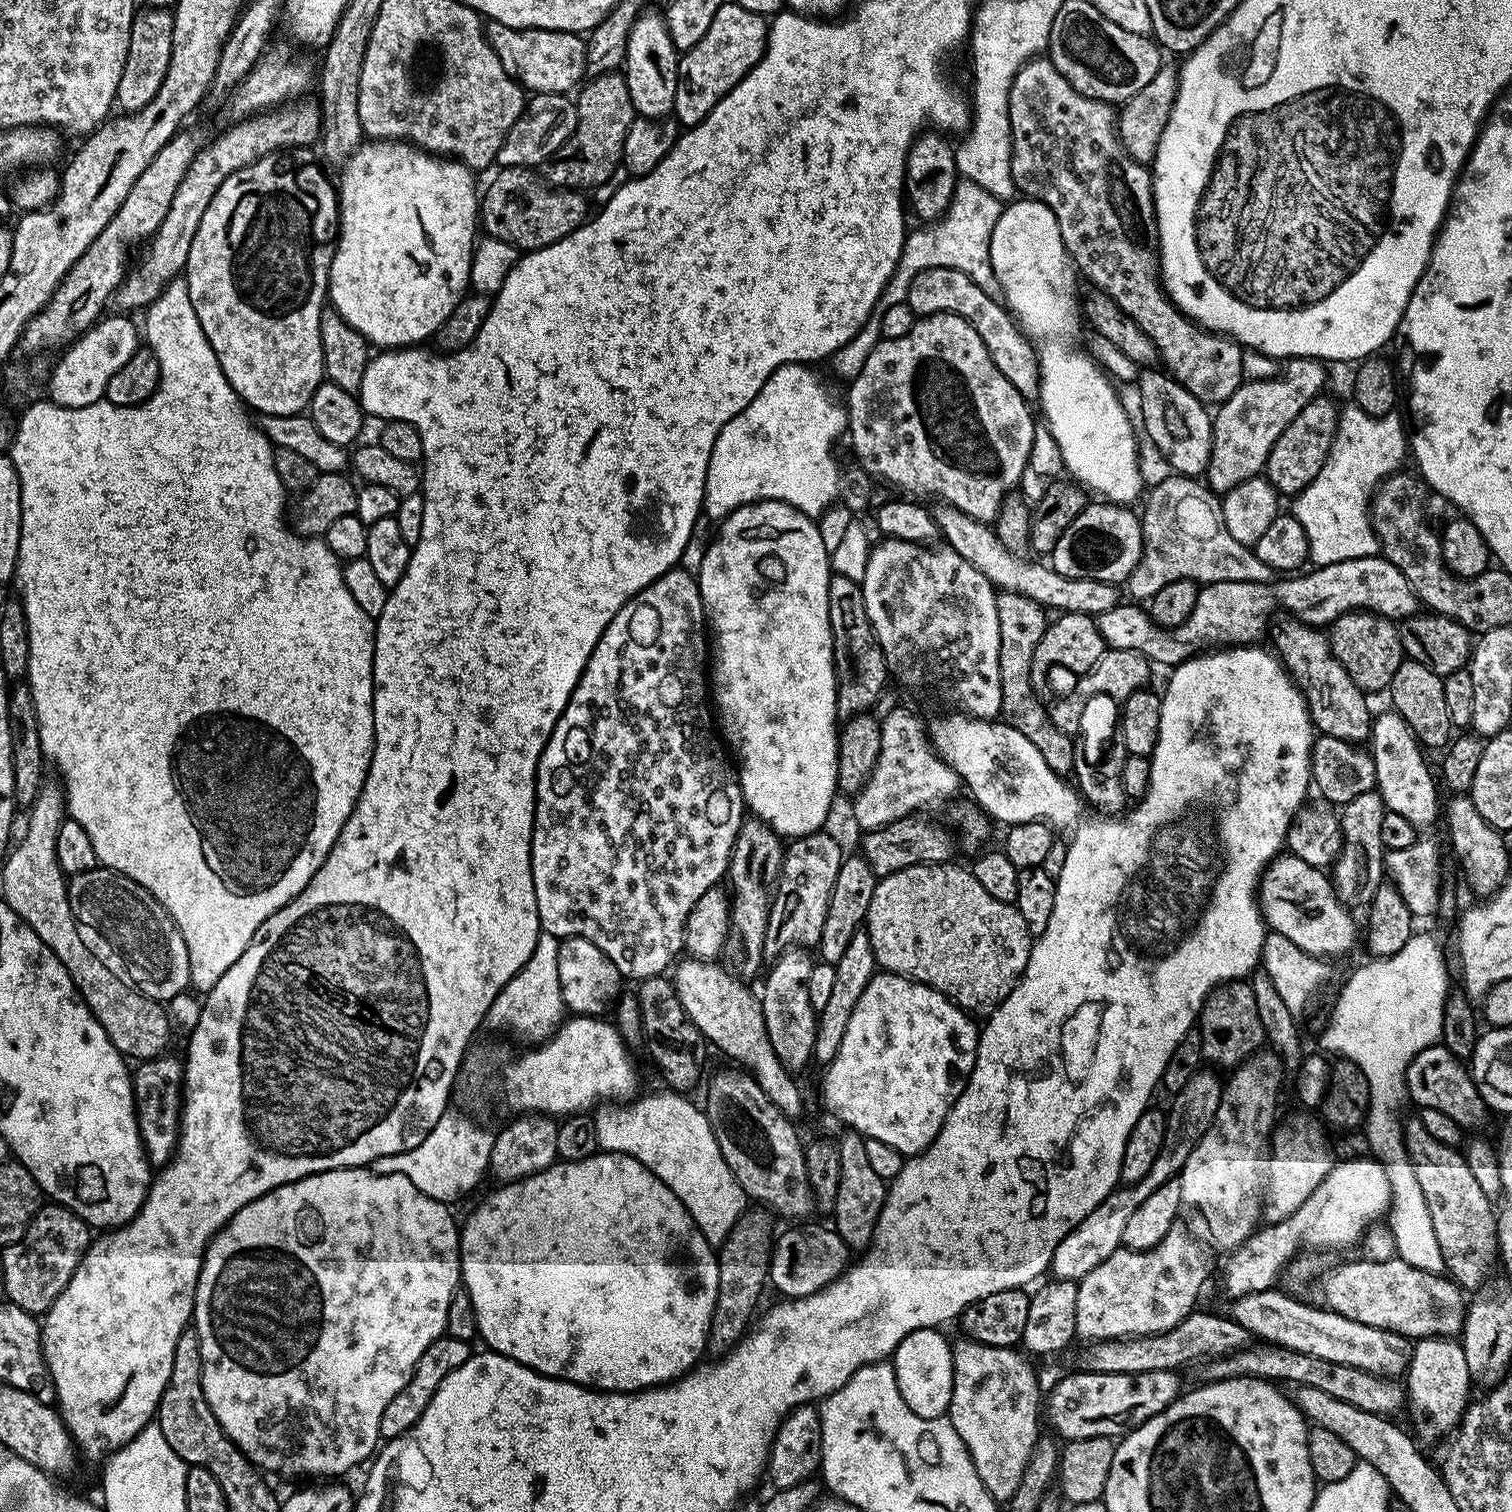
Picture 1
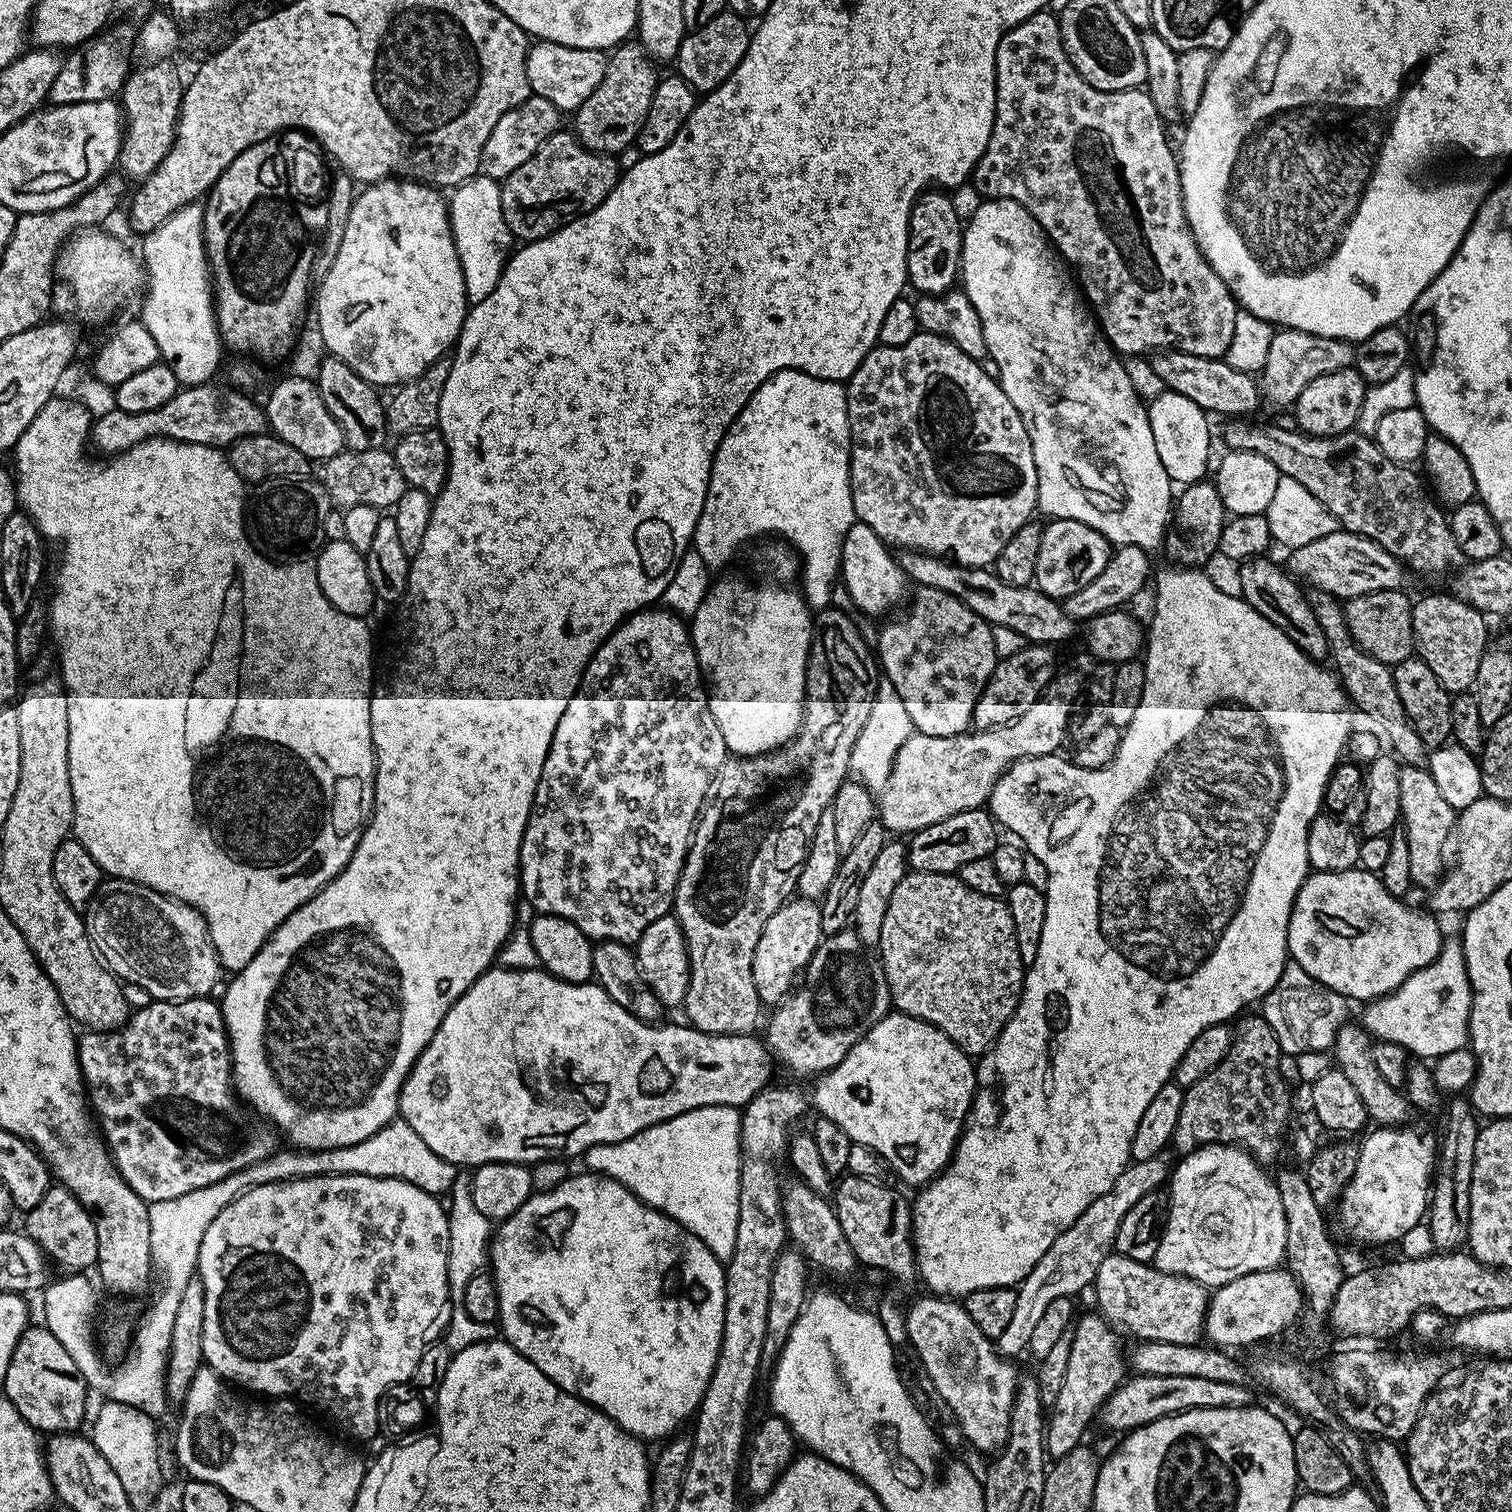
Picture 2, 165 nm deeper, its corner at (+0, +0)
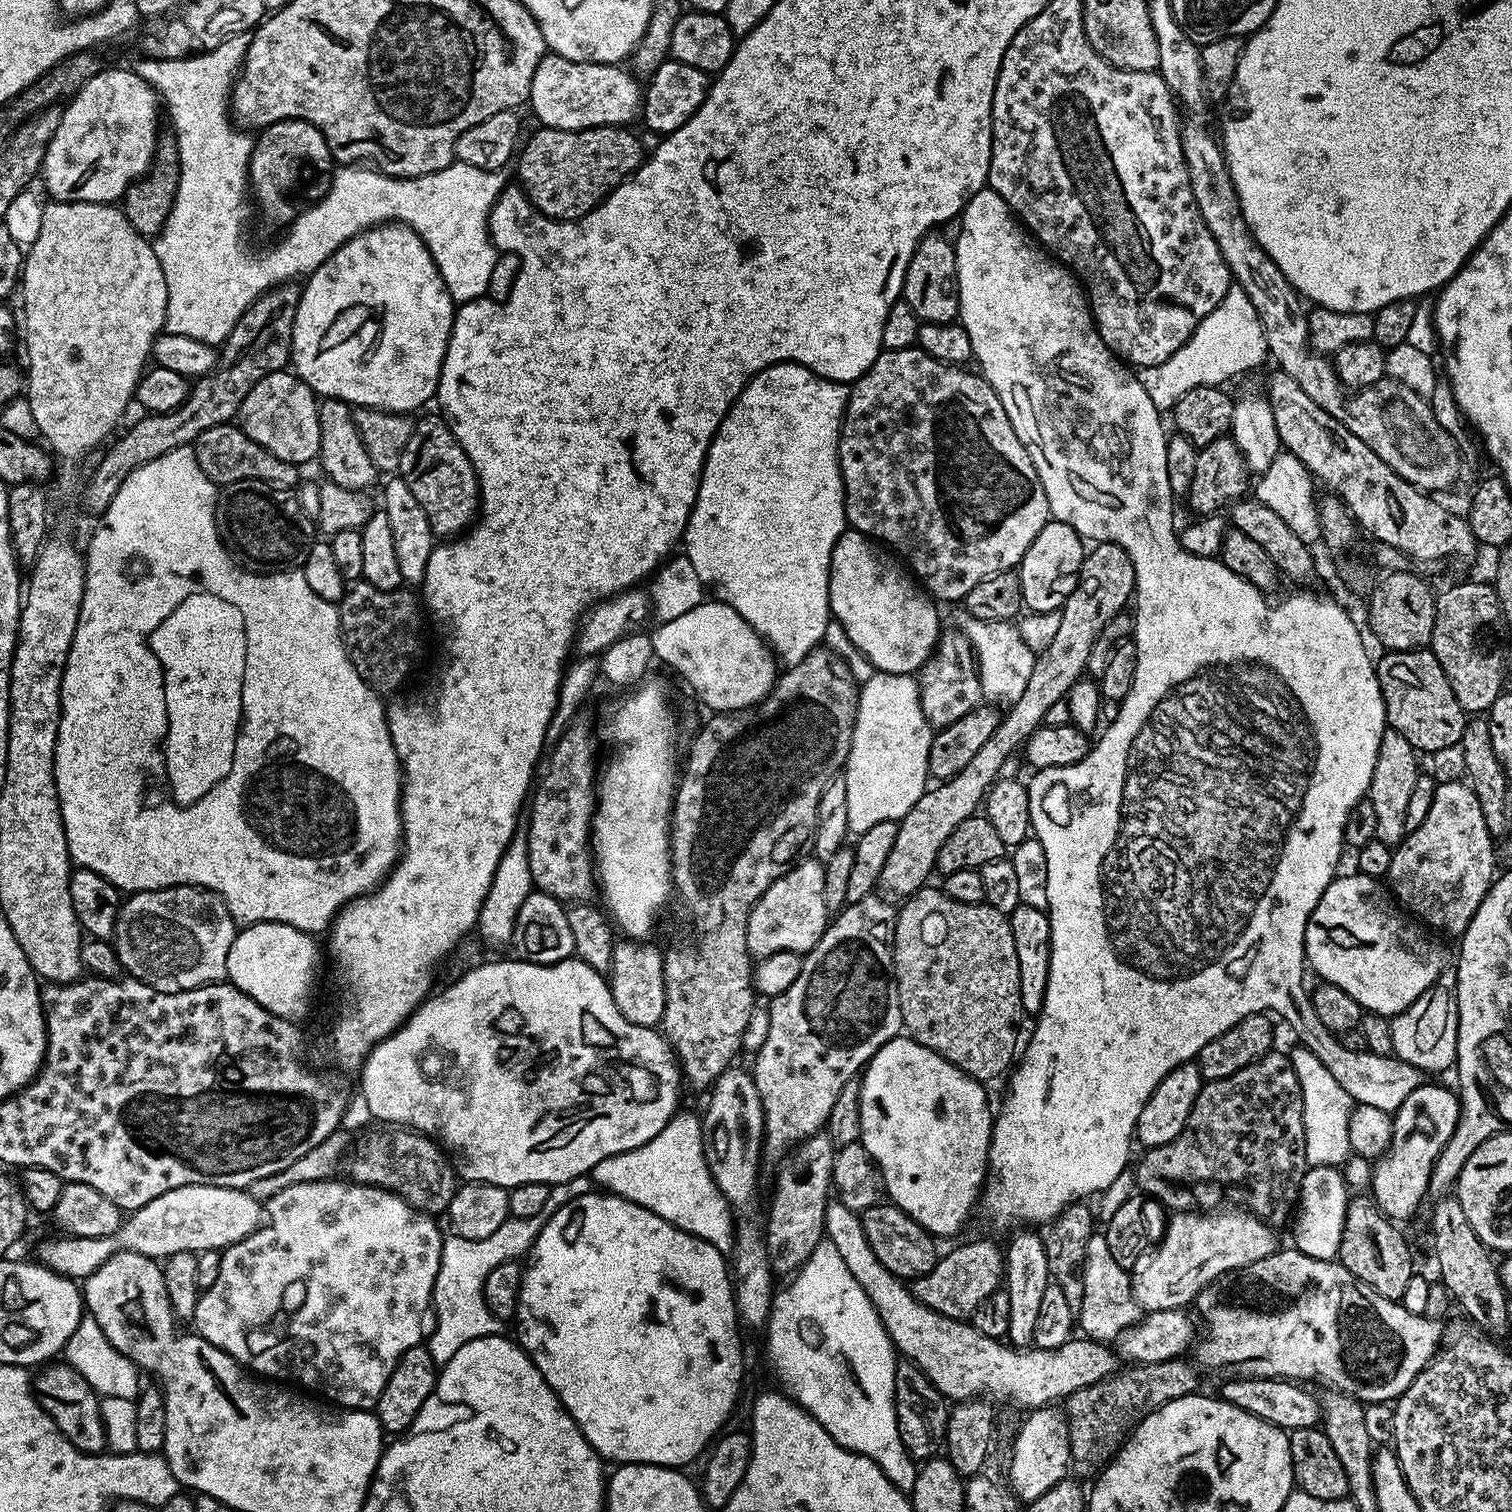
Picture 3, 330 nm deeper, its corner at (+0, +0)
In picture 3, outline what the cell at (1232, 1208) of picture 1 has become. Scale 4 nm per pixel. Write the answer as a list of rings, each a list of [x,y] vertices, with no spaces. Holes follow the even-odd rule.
[[[1247,1210],[1184,1211],[1177,1211],[1173,1215],[1177,1216],[1169,1222],[1164,1232],[1164,1241],[1153,1254],[1152,1261],[1148,1265],[1145,1263],[1131,1277],[1133,1298],[1145,1313],[1183,1309],[1191,1305],[1196,1295],[1212,1280],[1227,1272],[1239,1272],[1277,1251],[1276,1236],[1272,1233],[1275,1231]]]

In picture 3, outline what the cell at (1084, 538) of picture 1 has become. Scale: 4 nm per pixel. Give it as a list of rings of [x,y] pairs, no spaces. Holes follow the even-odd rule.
[[[1049,519],[1048,524],[1042,526],[1042,530],[1038,530],[1038,538],[1030,542],[1026,554],[1018,565],[1024,608],[1029,613],[1063,608],[1066,598],[1078,582],[1085,555],[1084,537],[1078,535],[1073,528],[1066,526],[1060,520]]]

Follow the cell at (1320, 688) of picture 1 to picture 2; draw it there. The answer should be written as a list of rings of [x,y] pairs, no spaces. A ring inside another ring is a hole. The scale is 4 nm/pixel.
[[[1267,555],[1253,556],[1239,565],[1239,591],[1243,599],[1254,610],[1258,610],[1262,618],[1274,622],[1274,626],[1278,626],[1278,630],[1282,630],[1282,634],[1286,634],[1286,638],[1298,646],[1298,650],[1302,650],[1311,660],[1323,661],[1328,656],[1328,639],[1322,626],[1318,626],[1318,618],[1314,618],[1314,610],[1308,604],[1307,595],[1303,591],[1300,593],[1301,585],[1281,565],[1280,569],[1274,561],[1268,559]]]

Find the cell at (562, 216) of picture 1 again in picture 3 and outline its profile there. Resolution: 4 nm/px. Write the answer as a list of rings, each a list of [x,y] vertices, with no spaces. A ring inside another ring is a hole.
[[[607,124],[577,132],[543,126],[537,129],[519,153],[518,184],[528,195],[529,202],[553,220],[579,220],[591,208],[598,207],[609,192],[629,179],[646,159],[637,133],[631,132],[633,129],[628,126]]]

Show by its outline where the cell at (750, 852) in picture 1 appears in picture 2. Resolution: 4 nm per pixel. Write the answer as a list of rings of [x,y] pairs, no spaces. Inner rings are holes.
[[[834,607],[819,609],[814,616],[814,631],[812,645],[808,651],[808,669],[806,670],[806,686],[804,687],[804,717],[796,737],[789,740],[782,748],[775,748],[773,752],[763,752],[761,756],[738,756],[725,760],[724,765],[718,770],[712,786],[708,791],[708,799],[700,809],[700,819],[692,832],[692,844],[682,866],[682,874],[678,878],[676,899],[674,901],[674,915],[676,921],[682,926],[684,940],[688,943],[688,961],[690,962],[690,986],[686,990],[686,998],[682,1005],[682,1012],[688,1015],[687,1023],[700,1032],[708,1032],[712,1036],[743,1036],[753,1031],[752,1027],[760,1020],[762,1005],[758,998],[758,990],[754,990],[754,946],[758,946],[758,938],[762,938],[762,930],[766,930],[766,922],[774,915],[783,904],[787,904],[793,893],[796,892],[796,883],[802,874],[802,866],[808,857],[808,847],[812,844],[814,830],[818,826],[818,818],[832,807],[835,792],[849,779],[851,766],[851,751],[858,741],[863,726],[870,715],[871,706],[874,705],[877,684],[882,679],[881,669],[878,667],[877,657],[873,649],[864,641],[857,621],[851,615]]]

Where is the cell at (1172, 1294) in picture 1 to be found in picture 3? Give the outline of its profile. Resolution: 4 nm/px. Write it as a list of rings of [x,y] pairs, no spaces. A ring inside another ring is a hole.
[[[1047,1406],[1033,1408],[1027,1413],[1024,1425],[1016,1432],[1016,1441],[1012,1444],[1012,1461],[1006,1464],[1006,1482],[1012,1487],[1012,1492],[1021,1502],[1027,1502],[1034,1498],[1042,1498],[1050,1486],[1054,1486],[1059,1480],[1069,1475],[1072,1455],[1070,1454],[1070,1438],[1068,1437],[1068,1418],[1059,1407]]]

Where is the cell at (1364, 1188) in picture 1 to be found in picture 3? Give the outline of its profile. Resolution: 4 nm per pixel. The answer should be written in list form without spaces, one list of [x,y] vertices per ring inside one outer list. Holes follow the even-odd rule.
[[[1421,1083],[1419,1088],[1414,1089],[1402,1102],[1402,1106],[1392,1116],[1392,1137],[1390,1146],[1383,1156],[1375,1161],[1372,1169],[1372,1182],[1370,1185],[1371,1195],[1375,1204],[1389,1220],[1401,1222],[1408,1220],[1420,1208],[1424,1196],[1429,1195],[1428,1183],[1432,1177],[1432,1168],[1436,1165],[1436,1159],[1440,1151],[1450,1142],[1450,1134],[1454,1134],[1454,1126],[1460,1117],[1460,1102],[1455,1091],[1443,1088],[1440,1084]]]

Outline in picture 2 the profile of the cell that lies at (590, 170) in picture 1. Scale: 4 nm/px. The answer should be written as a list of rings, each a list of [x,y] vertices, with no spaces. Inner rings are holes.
[[[625,42],[611,49],[602,82],[598,82],[594,94],[590,94],[590,98],[586,98],[586,102],[582,102],[582,106],[574,113],[574,135],[582,142],[582,146],[586,146],[592,152],[603,152],[605,156],[616,156],[636,143],[636,135],[642,130],[642,122],[646,122],[646,110],[650,110],[650,98],[654,98],[658,79],[655,67],[657,68],[657,65],[648,55],[648,51],[638,42]]]

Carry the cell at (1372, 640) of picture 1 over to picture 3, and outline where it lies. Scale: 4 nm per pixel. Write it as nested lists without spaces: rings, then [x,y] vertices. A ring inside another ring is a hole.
[[[1392,570],[1381,575],[1367,597],[1368,624],[1381,644],[1389,652],[1405,652],[1415,648],[1428,648],[1434,634],[1436,596],[1420,576],[1409,570]]]

